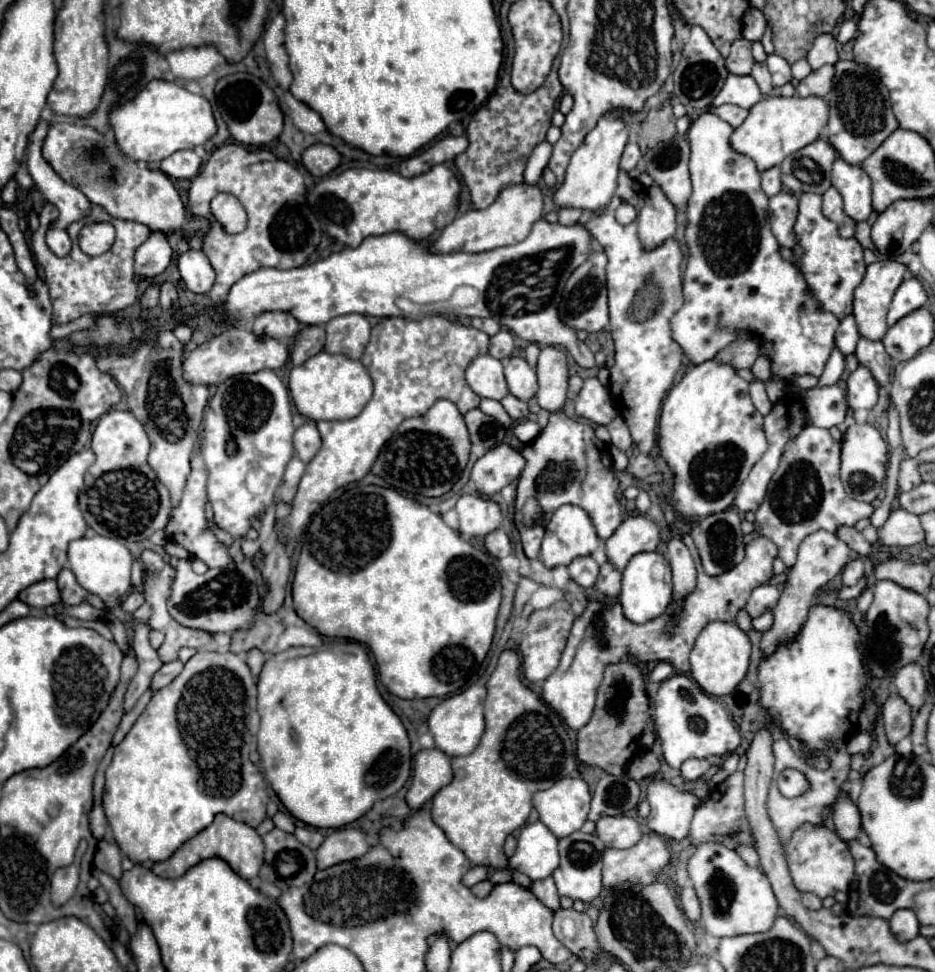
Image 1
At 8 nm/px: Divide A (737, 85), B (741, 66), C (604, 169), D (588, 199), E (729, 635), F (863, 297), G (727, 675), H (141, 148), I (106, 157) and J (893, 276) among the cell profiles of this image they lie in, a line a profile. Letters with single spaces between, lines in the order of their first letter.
A
B
C D
E G
F J
H
I

